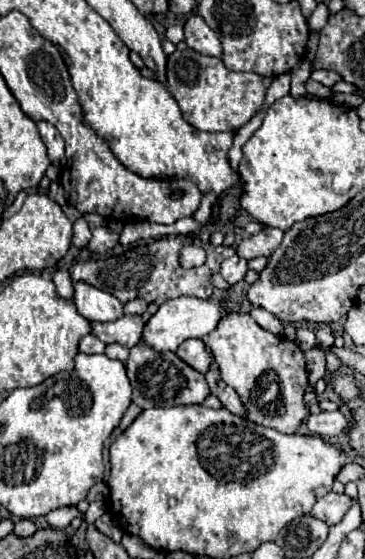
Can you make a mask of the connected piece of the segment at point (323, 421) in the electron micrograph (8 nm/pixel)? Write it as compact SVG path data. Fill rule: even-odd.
M336 410L336 412L320 412L320 414L310 414L306 418L306 426L312 434L322 436L322 438L332 438L338 436L346 426L346 418Z

